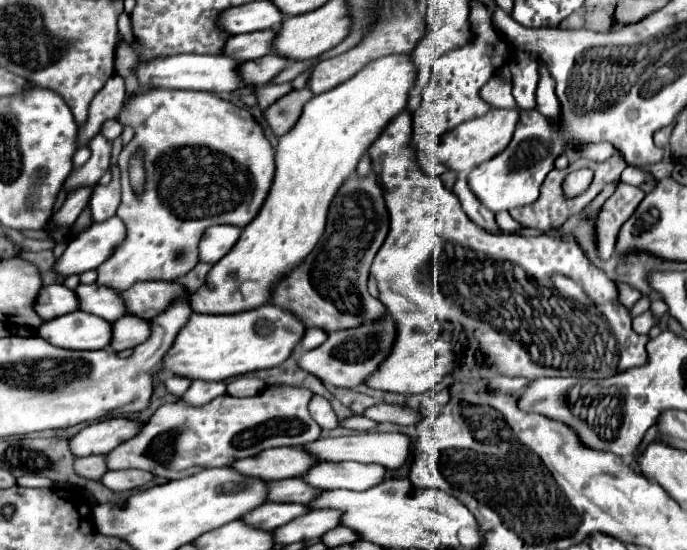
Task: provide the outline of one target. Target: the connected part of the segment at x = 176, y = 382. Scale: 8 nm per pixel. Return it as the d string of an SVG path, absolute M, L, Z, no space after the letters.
M168 375L166 377L166 381L164 381L164 385L166 385L166 389L172 393L172 395L176 395L178 399L186 393L186 389L190 387L190 383L192 381L188 381L188 379L180 379L180 377L172 377L172 375Z

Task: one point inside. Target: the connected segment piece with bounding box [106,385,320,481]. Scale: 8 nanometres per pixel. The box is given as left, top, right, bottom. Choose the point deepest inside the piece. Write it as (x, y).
(178, 437)

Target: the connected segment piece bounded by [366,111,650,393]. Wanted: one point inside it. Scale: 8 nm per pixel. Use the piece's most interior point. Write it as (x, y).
(530, 306)

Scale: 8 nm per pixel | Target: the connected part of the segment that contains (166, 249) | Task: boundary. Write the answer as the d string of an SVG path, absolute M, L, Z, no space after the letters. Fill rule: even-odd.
M146 89L146 91L138 91L138 93L130 95L130 97L126 97L126 101L122 105L122 111L118 113L116 119L124 127L132 127L134 129L132 141L122 149L122 153L118 157L118 165L120 165L121 170L121 202L116 215L126 225L126 239L116 247L116 251L110 255L110 259L106 259L98 267L98 279L96 279L96 283L104 285L104 287L110 287L110 289L116 289L116 291L126 291L128 287L132 287L138 281L174 281L174 279L186 275L198 263L198 241L200 241L202 233L206 231L206 227L218 225L218 223L246 227L256 217L256 213L260 211L260 207L262 207L262 203L264 203L264 199L268 195L268 189L272 185L272 177L274 177L274 149L272 149L270 141L264 137L262 127L256 123L256 119L250 115L248 109L238 107L238 105L234 105L230 101L224 101L218 95L208 93L208 91L176 91L176 89ZM136 151L140 151L142 157L144 157L146 183L144 183L142 193L134 193L132 183L130 183L130 175L128 175L128 171L130 171L130 159L132 159L132 155Z

